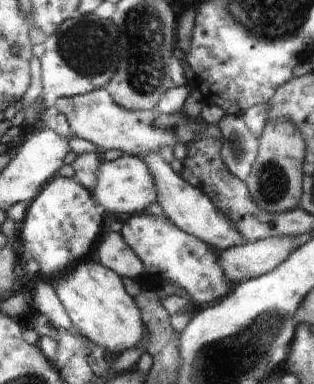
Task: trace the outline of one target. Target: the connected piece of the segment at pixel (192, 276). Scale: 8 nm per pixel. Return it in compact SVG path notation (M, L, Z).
M152 213L132 215L123 224L120 234L144 265L148 278L141 281L143 285L152 286L153 277L175 281L187 297L191 297L198 305L227 295L229 285L218 262L219 253L204 240L177 227L173 220L165 216L154 216Z

